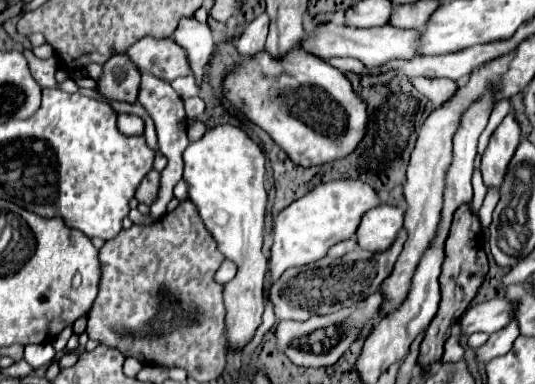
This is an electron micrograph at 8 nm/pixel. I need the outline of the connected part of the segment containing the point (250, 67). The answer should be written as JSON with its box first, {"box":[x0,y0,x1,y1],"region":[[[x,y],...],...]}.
{"box":[223,48,367,168],"region":[[[299,48],[299,52],[293,52],[293,56],[287,56],[287,64],[275,64],[267,56],[267,52],[261,52],[259,56],[255,56],[255,60],[237,66],[223,84],[231,104],[235,104],[251,122],[261,126],[275,140],[275,144],[279,144],[285,154],[303,168],[323,166],[347,158],[357,150],[359,142],[363,142],[367,134],[367,102],[353,90],[343,72],[303,48]]]}

